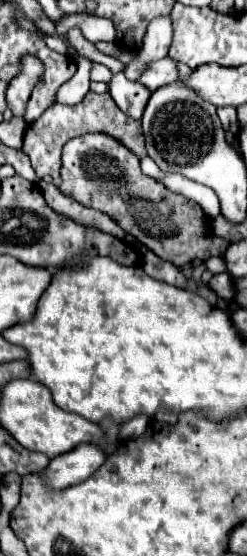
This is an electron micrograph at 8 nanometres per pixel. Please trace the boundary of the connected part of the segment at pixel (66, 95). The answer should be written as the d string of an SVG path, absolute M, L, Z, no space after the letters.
M76 57L76 65L78 65L78 71L76 75L66 81L66 85L62 85L62 89L58 91L58 97L56 101L58 103L64 103L64 105L76 105L84 99L84 95L90 91L88 89L88 83L90 83L90 69L94 65L92 59L88 57Z

